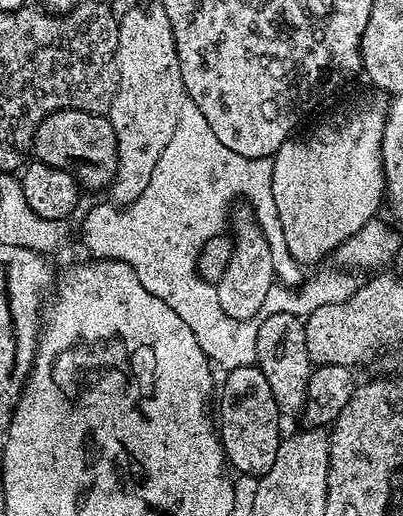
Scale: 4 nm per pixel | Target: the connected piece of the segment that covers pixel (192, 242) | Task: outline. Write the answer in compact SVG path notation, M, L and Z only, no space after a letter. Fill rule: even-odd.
M187 99L180 107L180 119L176 122L176 131L172 131L172 139L168 147L164 147L164 152L161 153L160 160L156 162L156 168L152 171L152 179L148 187L144 187L140 199L136 199L125 207L119 207L113 203L94 205L87 211L86 218L82 221L82 241L86 244L87 251L90 252L89 256L103 261L128 263L128 267L136 271L136 279L144 283L147 291L156 295L156 299L168 303L168 307L172 307L172 311L176 311L176 315L180 315L180 319L188 323L204 355L209 357L219 370L222 368L222 371L229 371L236 367L248 367L257 362L256 335L259 334L260 324L264 323L264 319L270 319L278 314L296 315L305 319L308 314L313 313L319 307L326 307L329 303L342 303L350 299L360 286L359 279L353 276L355 274L351 270L322 265L314 271L316 273L310 281L304 282L297 290L290 289L282 283L274 284L268 289L263 306L252 320L237 321L224 315L218 302L217 285L210 285L198 273L200 247L204 247L208 239L219 236L225 230L222 229L225 225L227 228L228 218L231 216L230 204L237 197L250 201L249 208L259 225L278 226L280 215L276 211L276 198L272 196L273 166L271 158L248 159L244 155L236 155L236 151L228 151L228 147L224 147L224 143L220 143L220 139L212 135L212 127L208 127L208 119L204 119L204 111L200 111L200 107L196 107L194 101Z

